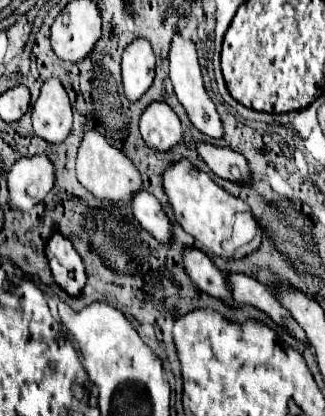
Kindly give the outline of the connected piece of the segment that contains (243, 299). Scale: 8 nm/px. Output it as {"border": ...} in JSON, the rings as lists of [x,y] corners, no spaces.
{"border":[[[229,274],[229,282],[233,286],[233,294],[235,294],[235,298],[237,298],[239,304],[251,304],[251,306],[259,308],[277,326],[281,326],[283,330],[287,330],[297,340],[309,344],[305,332],[297,326],[297,320],[291,316],[291,312],[285,306],[281,306],[281,302],[273,296],[271,290],[267,290],[265,284],[257,282],[251,276],[245,276],[245,274]]]}

